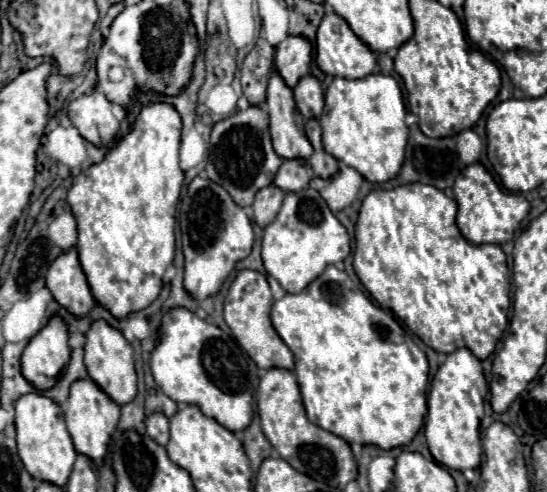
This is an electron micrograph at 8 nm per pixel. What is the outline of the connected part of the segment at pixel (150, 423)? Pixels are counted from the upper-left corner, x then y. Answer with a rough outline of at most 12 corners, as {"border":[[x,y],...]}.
{"border":[[162,413],[146,419],[146,435],[168,443],[168,419]]}

